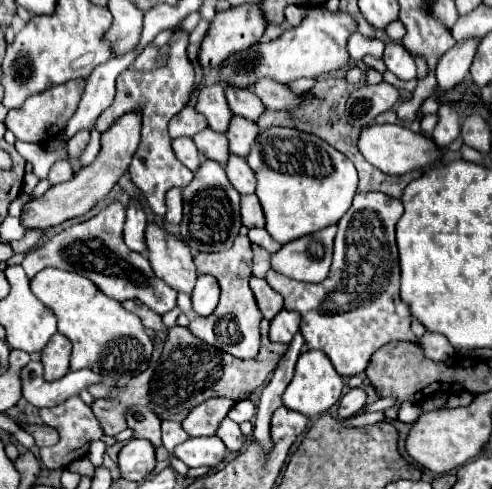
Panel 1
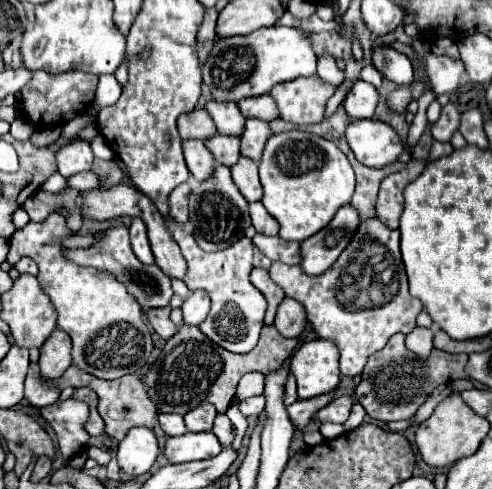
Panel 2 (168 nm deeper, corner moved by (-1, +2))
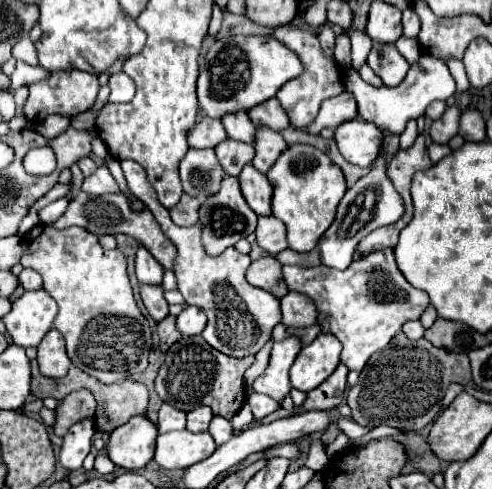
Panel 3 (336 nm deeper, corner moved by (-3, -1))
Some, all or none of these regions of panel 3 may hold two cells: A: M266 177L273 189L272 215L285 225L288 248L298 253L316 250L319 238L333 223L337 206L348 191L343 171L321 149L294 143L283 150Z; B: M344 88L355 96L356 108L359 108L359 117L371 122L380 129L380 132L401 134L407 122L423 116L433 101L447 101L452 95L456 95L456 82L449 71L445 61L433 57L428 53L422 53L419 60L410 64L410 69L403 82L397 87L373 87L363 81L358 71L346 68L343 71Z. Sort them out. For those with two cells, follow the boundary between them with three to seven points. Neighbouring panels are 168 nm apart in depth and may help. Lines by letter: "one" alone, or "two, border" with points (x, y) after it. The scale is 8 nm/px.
A: one
B: one

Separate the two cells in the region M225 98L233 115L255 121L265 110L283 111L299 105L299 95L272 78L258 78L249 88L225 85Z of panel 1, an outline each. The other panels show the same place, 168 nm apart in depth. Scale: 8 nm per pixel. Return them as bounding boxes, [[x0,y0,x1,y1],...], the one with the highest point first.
[[249,78,299,111],[224,85,266,121]]

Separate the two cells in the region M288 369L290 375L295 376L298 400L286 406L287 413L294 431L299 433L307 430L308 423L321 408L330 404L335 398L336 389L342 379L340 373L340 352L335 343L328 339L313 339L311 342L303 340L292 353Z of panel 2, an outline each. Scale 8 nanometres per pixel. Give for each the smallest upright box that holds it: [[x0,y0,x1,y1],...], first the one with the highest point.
[[288,340,342,399],[286,390,336,433]]

